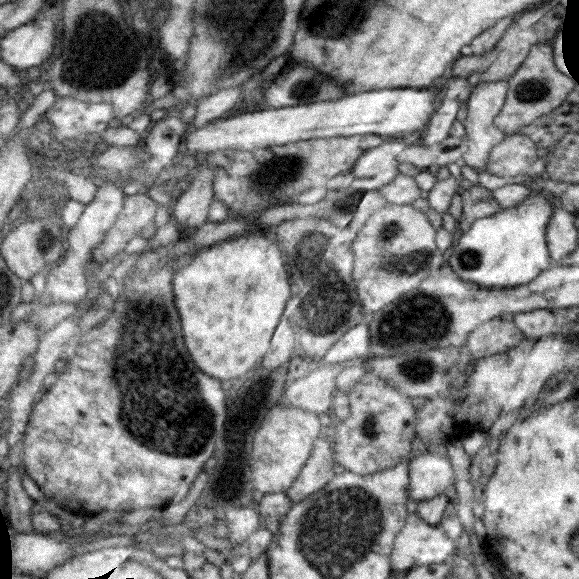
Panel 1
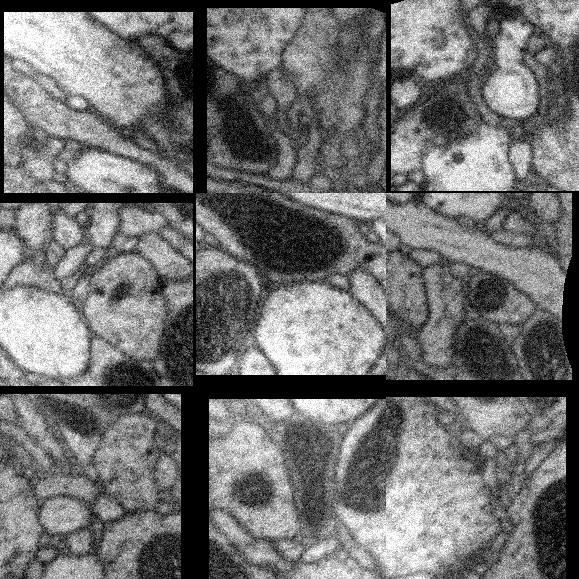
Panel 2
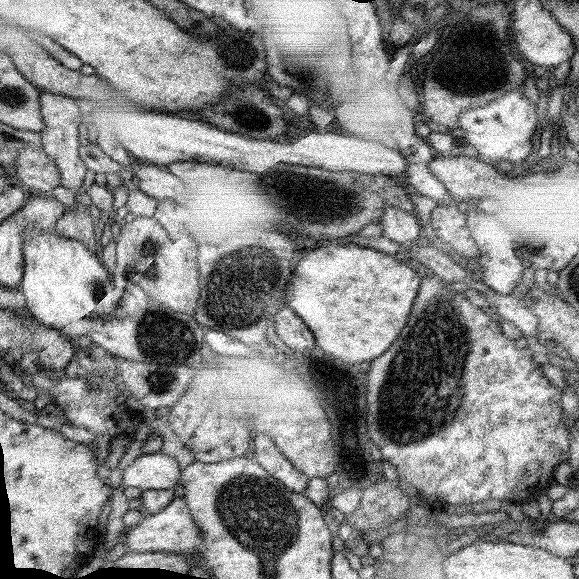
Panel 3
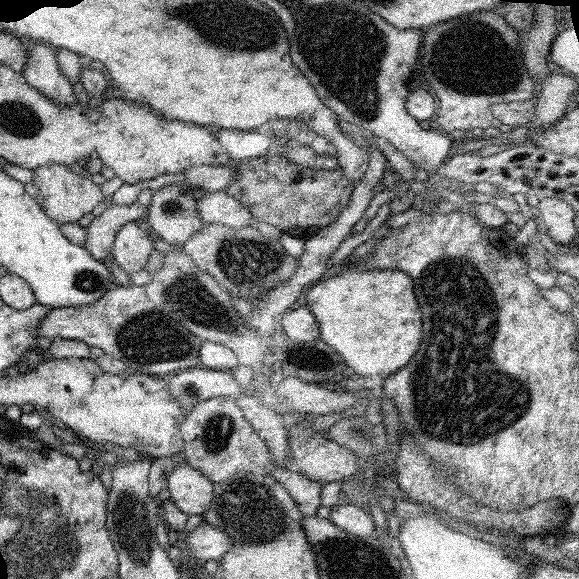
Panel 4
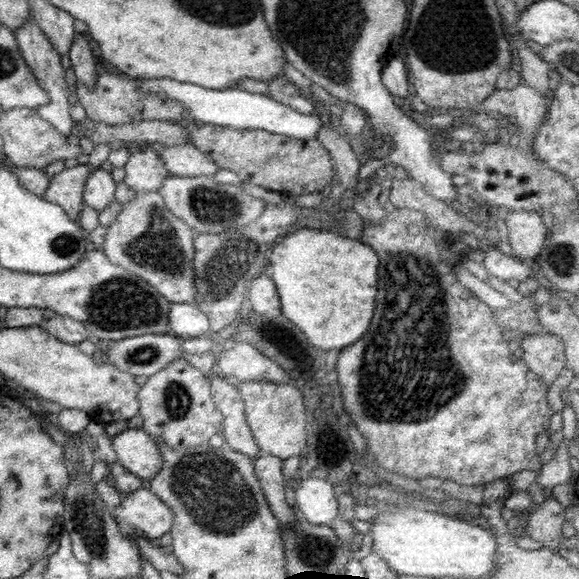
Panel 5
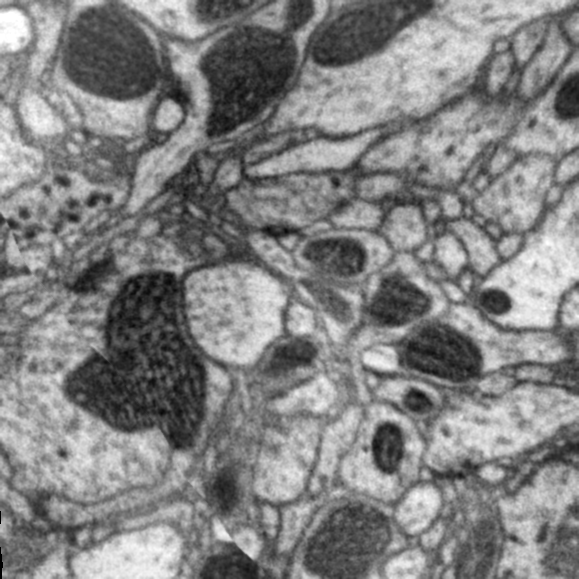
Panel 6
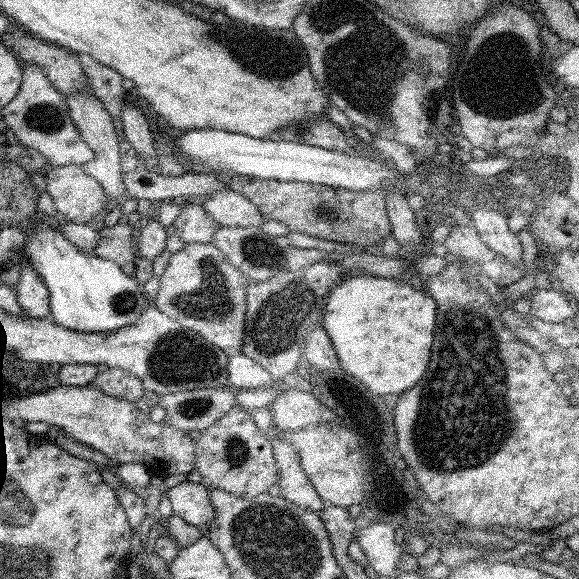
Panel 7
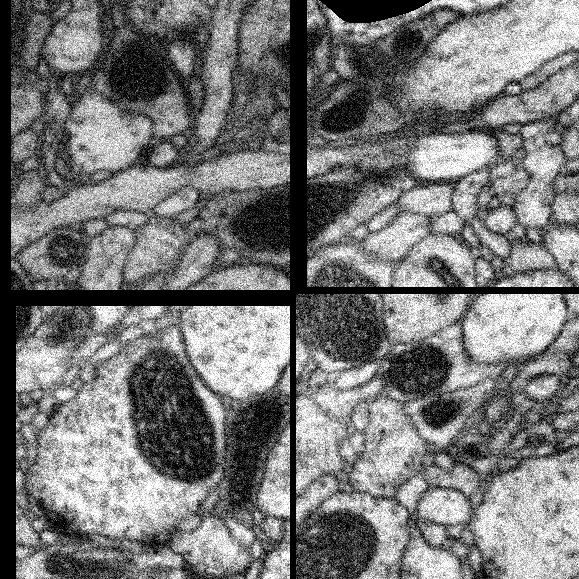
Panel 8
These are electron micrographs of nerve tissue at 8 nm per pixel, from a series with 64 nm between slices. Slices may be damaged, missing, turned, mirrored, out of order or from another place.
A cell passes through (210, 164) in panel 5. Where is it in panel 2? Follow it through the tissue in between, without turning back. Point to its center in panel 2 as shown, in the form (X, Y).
(135, 221)

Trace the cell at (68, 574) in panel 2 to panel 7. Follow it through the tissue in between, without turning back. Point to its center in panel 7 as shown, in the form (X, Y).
(202, 562)

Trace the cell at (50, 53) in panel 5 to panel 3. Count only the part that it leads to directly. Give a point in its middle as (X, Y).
(61, 114)

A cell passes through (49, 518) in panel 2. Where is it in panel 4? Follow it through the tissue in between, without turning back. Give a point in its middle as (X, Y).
(194, 493)

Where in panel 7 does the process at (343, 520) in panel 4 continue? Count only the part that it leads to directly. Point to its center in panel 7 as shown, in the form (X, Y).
(381, 543)

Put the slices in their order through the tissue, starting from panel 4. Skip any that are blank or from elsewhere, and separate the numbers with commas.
4, 6, 5, 7, 1, 3, 8, 2

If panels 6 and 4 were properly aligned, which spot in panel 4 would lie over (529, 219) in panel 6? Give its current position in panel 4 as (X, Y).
(49, 209)

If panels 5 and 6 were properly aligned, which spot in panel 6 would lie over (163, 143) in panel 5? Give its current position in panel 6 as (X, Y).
(390, 197)

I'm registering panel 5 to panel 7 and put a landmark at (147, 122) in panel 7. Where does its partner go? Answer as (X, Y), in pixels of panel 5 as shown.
(97, 68)

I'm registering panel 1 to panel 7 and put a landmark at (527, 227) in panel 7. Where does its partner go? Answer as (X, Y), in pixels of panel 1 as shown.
(73, 199)

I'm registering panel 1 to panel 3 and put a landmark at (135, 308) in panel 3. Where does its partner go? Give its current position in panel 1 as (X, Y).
(440, 292)

